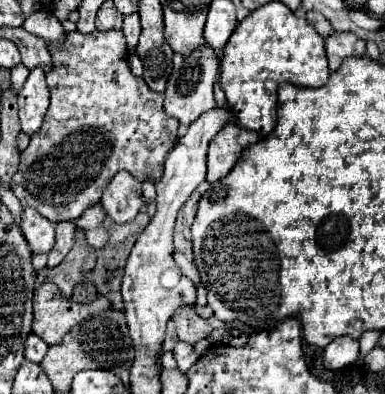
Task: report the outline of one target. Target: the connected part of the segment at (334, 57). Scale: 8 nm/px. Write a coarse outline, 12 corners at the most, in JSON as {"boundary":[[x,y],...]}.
{"boundary":[[332,33],[324,43],[330,71],[346,57],[362,57],[366,41]]}

